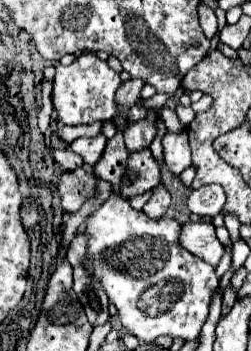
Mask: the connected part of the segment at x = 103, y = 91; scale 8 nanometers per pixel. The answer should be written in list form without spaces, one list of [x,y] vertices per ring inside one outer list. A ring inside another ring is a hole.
[[[81,55],[69,67],[59,65],[53,79],[53,107],[63,125],[89,125],[93,121],[113,119],[117,113],[115,91],[121,85],[119,73],[107,67],[97,55]]]

